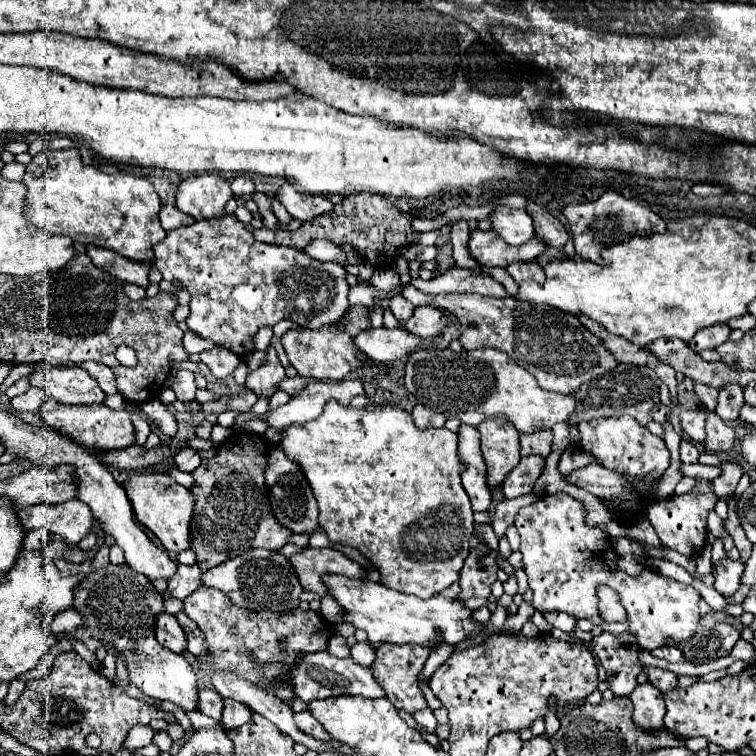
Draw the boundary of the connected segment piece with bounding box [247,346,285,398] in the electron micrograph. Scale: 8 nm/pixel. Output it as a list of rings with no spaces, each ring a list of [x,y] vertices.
[[[269,346],[267,362],[247,376],[247,388],[259,398],[271,398],[279,390],[279,382],[285,378],[285,368],[279,364],[275,350]]]

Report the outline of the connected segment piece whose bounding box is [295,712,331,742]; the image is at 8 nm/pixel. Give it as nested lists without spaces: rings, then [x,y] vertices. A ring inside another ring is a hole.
[[[299,712],[299,714],[295,714],[295,722],[297,722],[297,726],[299,726],[305,734],[309,734],[309,736],[313,736],[313,738],[323,738],[323,740],[331,742],[329,736],[325,734],[325,728],[321,726],[321,722],[317,722],[317,718],[313,718],[313,714],[309,714],[309,712]]]

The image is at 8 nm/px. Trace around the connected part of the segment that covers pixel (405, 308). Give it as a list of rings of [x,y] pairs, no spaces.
[[[395,296],[395,298],[391,300],[389,308],[391,308],[391,312],[395,314],[395,318],[397,318],[399,322],[409,320],[411,314],[413,314],[413,310],[415,310],[415,306],[413,306],[411,302],[407,302],[403,296]]]

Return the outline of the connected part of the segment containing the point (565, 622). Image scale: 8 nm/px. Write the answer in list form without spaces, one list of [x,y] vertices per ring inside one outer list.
[[[549,612],[549,614],[543,614],[547,618],[547,622],[551,622],[555,628],[559,630],[565,630],[569,634],[575,632],[575,626],[577,626],[577,618],[571,616],[571,614],[565,614],[565,612]]]

